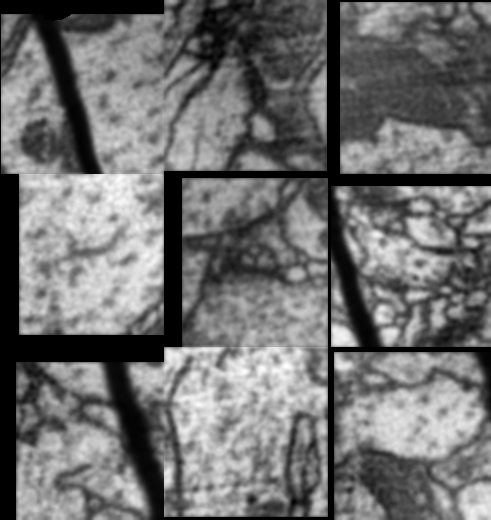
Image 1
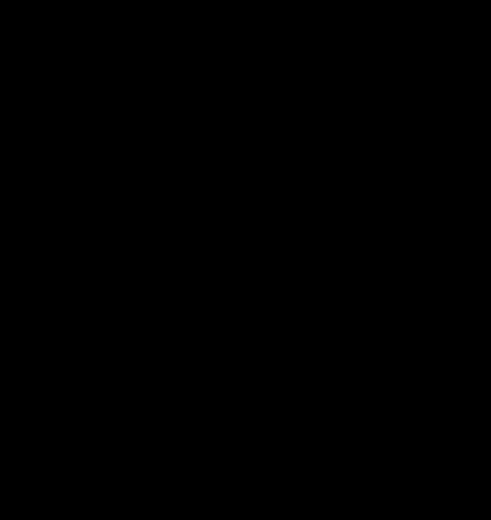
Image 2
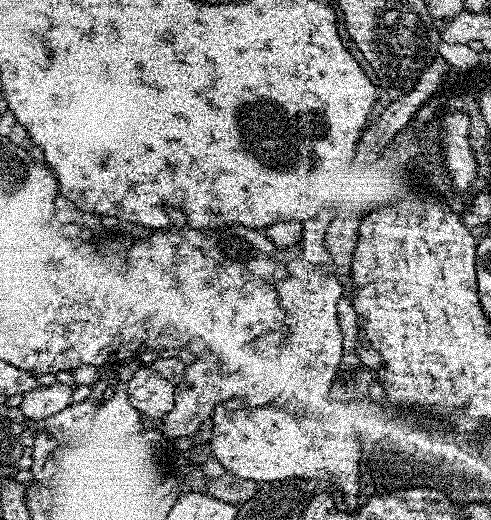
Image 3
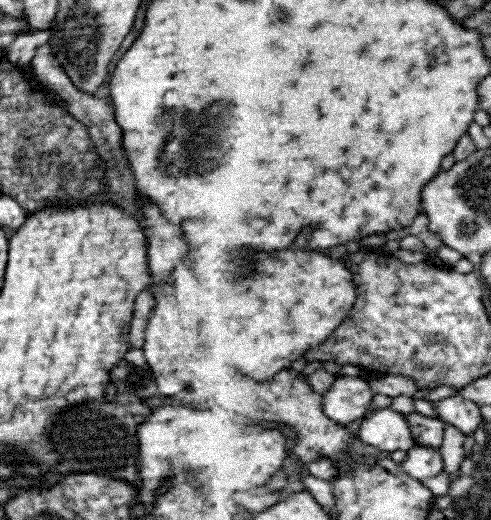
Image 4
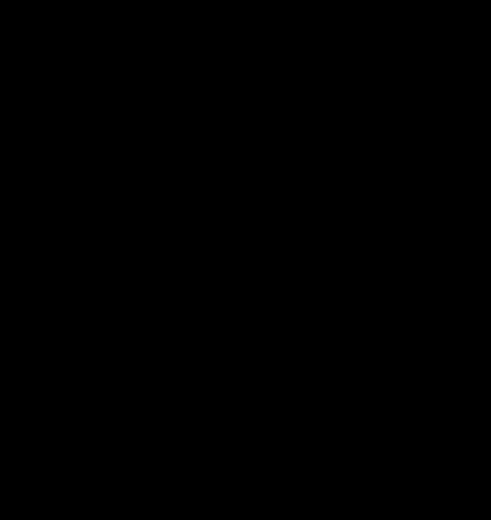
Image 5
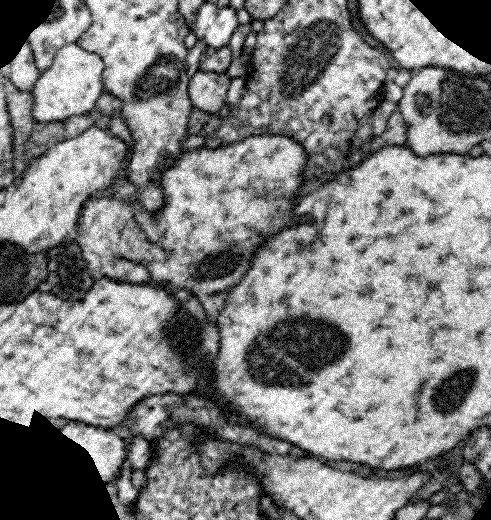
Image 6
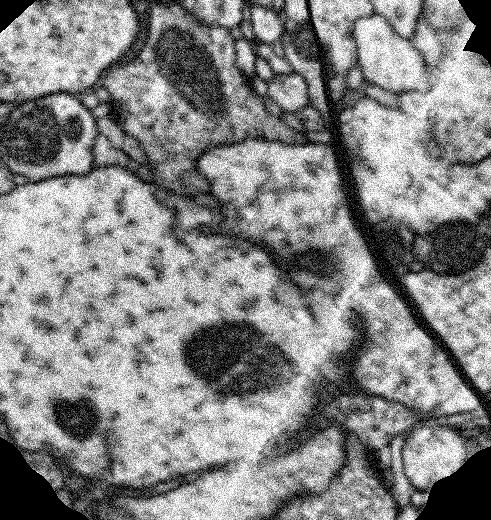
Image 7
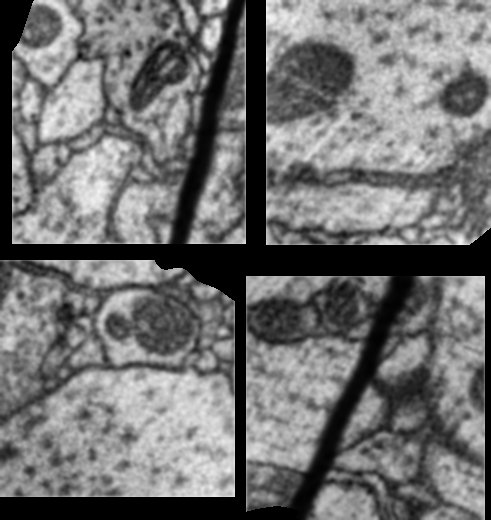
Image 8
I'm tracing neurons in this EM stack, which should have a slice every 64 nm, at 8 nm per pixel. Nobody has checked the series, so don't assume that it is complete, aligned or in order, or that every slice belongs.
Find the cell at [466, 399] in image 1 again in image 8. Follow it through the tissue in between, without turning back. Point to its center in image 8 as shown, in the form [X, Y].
[70, 216]

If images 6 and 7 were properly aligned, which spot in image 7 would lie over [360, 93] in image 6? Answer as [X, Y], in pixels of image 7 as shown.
[135, 108]

